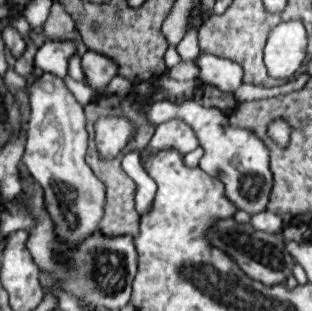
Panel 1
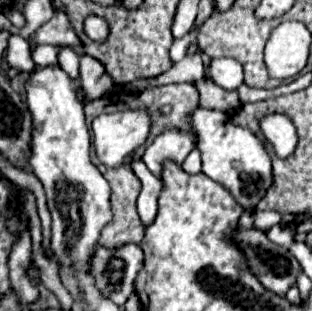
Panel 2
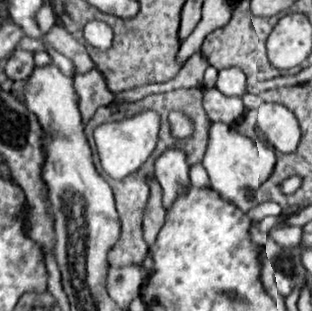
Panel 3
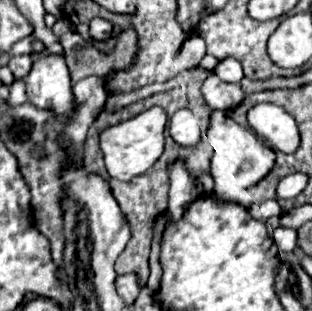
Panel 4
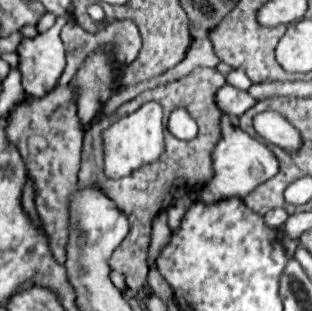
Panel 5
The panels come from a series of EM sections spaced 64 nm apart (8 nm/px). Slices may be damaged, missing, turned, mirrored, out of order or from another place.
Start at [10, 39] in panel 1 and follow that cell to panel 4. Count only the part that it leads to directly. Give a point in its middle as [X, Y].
[20, 66]

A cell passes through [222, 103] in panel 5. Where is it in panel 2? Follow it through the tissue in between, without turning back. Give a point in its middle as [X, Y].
[212, 96]

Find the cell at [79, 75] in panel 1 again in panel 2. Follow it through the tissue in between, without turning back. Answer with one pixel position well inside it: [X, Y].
[69, 60]

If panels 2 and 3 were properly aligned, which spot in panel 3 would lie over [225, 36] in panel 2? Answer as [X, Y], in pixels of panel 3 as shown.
[226, 44]

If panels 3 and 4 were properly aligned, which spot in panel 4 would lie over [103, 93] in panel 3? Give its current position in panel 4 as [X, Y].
[106, 92]

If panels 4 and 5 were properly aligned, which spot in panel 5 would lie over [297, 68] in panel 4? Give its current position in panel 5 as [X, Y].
[301, 75]

